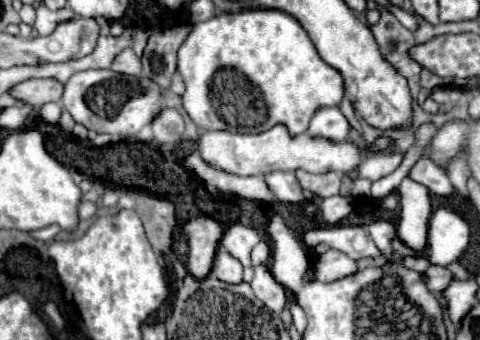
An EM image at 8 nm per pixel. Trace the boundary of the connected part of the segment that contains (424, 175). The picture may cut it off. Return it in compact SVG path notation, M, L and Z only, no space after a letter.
M421 158L413 168L411 168L411 174L409 174L413 180L425 184L433 194L437 196L453 196L455 188L451 186L451 182L447 180L447 172L437 168L437 164L433 164L431 160L425 160Z

